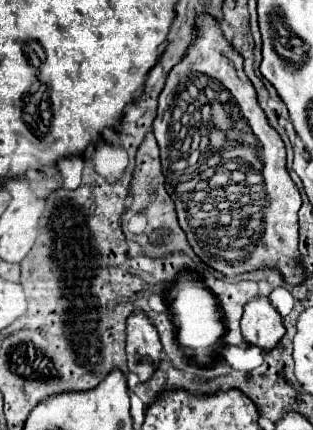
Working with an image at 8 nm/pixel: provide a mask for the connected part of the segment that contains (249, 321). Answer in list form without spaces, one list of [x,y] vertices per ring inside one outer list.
[[[257,296],[245,304],[241,332],[245,342],[255,344],[263,350],[271,350],[277,346],[277,342],[285,334],[285,326],[269,296]]]

